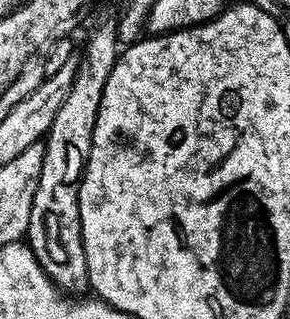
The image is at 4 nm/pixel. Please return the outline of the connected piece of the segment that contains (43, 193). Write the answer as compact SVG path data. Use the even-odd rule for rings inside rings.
M113 21L102 22L90 34L90 39L86 42L86 47L81 47L80 57L78 60L78 71L76 72L76 80L72 80L72 89L69 90L68 96L64 100L64 104L60 104L60 112L56 112L56 120L52 120L52 128L46 133L45 144L46 151L44 152L44 164L40 168L40 184L36 184L36 196L32 200L32 216L30 223L26 229L26 238L28 244L32 248L32 252L36 256L36 260L40 264L40 268L44 268L44 272L54 281L55 286L59 290L70 296L78 296L87 289L88 283L86 280L86 257L84 256L84 240L82 239L82 225L80 224L80 204L78 203L78 184L82 180L82 171L86 168L86 161L90 155L92 148L92 132L96 128L96 116L100 112L100 96L104 96L104 84L108 84L108 76L112 76L112 68L118 63L120 53L120 43L118 41L118 28Z

